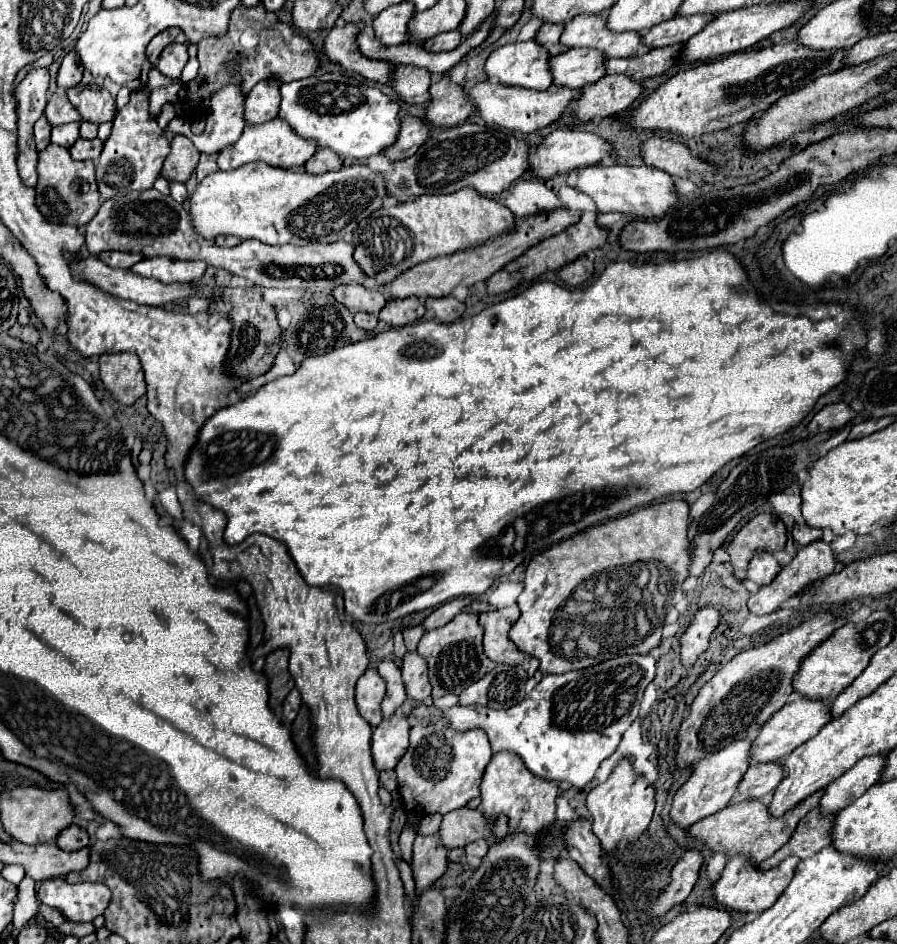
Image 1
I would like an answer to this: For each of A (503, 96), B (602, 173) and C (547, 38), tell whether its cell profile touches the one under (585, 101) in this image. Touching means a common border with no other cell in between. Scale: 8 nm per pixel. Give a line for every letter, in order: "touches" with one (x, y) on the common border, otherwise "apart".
A: touches (575, 99)
B: apart
C: apart

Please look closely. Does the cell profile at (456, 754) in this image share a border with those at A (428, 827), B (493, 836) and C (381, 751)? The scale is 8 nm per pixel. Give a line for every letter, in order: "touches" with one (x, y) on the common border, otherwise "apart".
A: touches (434, 813)
B: touches (454, 809)
C: touches (407, 747)

